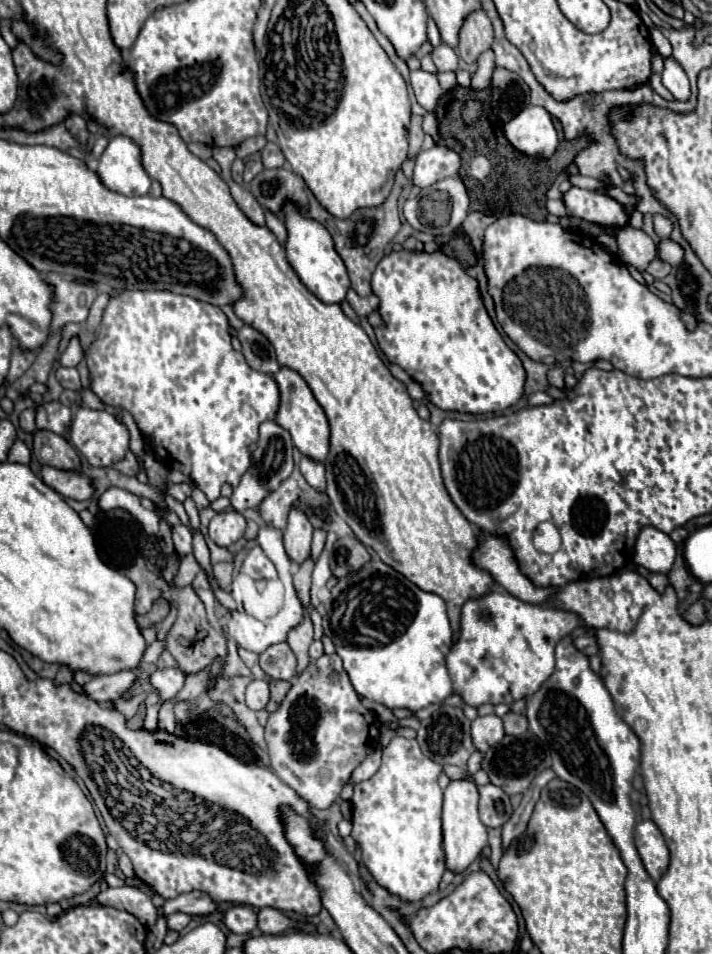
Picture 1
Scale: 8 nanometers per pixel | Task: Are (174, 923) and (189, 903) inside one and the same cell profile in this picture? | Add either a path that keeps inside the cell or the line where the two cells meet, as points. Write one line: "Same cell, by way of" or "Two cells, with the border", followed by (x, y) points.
Two cells, with the border (166, 916), (170, 916), (175, 912), (184, 912), (187, 914), (192, 914), (195, 918)

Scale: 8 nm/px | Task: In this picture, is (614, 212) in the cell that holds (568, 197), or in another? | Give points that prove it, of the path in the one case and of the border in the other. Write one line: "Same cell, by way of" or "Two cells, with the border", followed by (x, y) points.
Same cell, by way of (596, 197)

